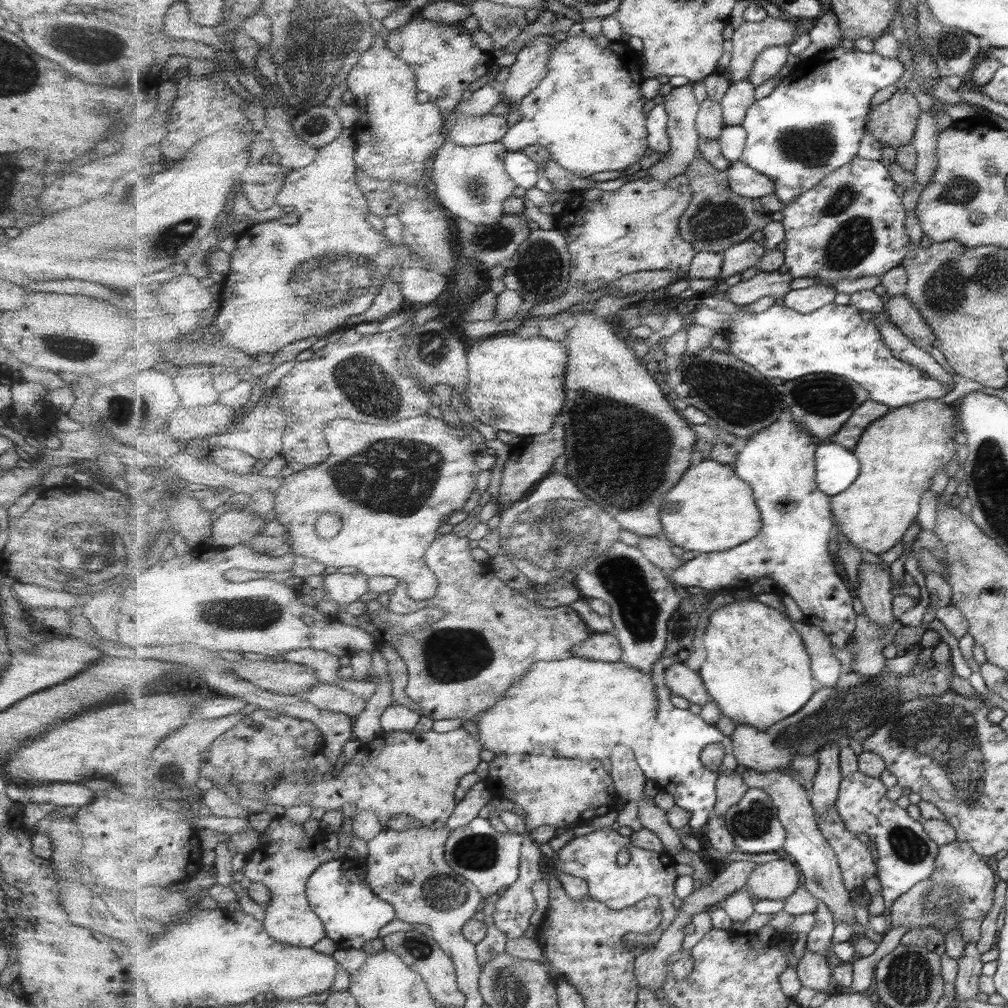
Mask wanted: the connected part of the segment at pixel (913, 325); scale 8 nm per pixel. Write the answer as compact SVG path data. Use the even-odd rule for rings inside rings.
M906 295L891 297L886 301L886 310L890 320L921 348L929 351L931 346L937 345L937 335L911 298Z

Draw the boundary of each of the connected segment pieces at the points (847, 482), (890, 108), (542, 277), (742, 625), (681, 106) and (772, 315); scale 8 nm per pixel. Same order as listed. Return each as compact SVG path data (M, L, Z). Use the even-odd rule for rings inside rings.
M837 443L818 444L816 450L817 484L825 495L844 493L860 477L860 458Z
M901 87L889 100L870 111L866 130L881 145L889 145L897 151L901 146L908 146L916 136L922 112L915 94Z
M555 228L538 229L520 246L517 254L506 263L502 279L507 289L519 292L528 306L535 306L565 295L572 284L571 270L572 254L568 249L568 240L565 235Z
M744 597L715 609L711 622L705 628L704 647L706 661L700 668L701 677L709 695L736 725L756 726L758 730L769 730L772 726L800 712L815 692L811 656L805 648L801 634L794 628L794 620L779 610L759 601L747 601Z
M687 82L685 85L673 88L668 95L665 95L663 105L669 115L668 135L671 138L673 150L669 151L667 158L660 158L649 168L647 176L659 182L671 182L673 178L687 173L689 166L700 156L700 140L702 138L696 125L700 112L700 102L693 93L693 84Z
M832 303L811 314L801 314L785 305L773 305L761 313L741 311L743 307L736 307L735 311L731 313L730 325L721 333L729 341L729 352L757 368L767 378L795 380L795 378L801 378L805 374L813 374L813 372L831 372L831 374L839 374L839 376L853 379L870 392L871 399L893 409L927 399L943 398L953 388L953 386L939 382L936 378L931 378L912 363L897 358L885 344L876 323L861 318L863 314L855 306L849 304L841 306L841 304Z

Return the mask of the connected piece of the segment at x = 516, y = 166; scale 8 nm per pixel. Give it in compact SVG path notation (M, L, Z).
M525 151L508 152L504 162L508 174L517 186L526 191L537 187L543 175L543 167L535 159L531 159Z

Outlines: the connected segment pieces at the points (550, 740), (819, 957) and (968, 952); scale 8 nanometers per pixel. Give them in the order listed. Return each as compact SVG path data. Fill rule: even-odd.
M577 657L565 661L540 661L533 665L525 680L511 686L508 692L477 721L479 740L485 749L497 755L545 754L551 758L600 759L603 755L609 757L605 750L613 750L621 742L636 750L651 737L660 706L655 680L639 668L621 661L611 663Z
M806 950L799 960L797 972L805 987L812 988L816 992L828 992L833 980L832 968L822 954Z
M966 943L964 955L958 960L958 975L954 982L956 986L955 1003L977 998L977 994L981 992L980 976L984 969L981 953L978 943Z

